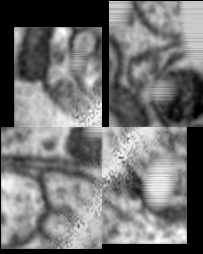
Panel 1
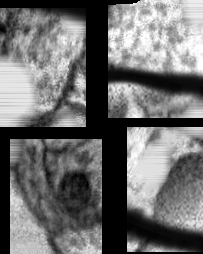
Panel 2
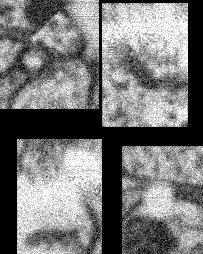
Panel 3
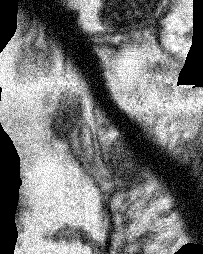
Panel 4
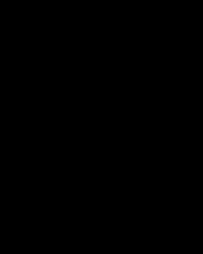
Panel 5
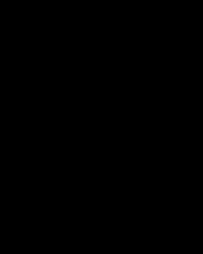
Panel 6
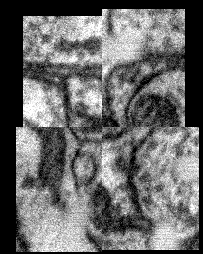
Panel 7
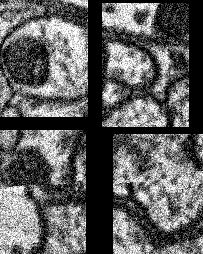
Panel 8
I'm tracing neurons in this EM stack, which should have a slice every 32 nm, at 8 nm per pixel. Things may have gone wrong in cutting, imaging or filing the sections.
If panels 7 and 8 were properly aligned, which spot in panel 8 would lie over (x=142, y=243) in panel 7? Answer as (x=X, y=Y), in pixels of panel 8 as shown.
(x=127, y=224)

